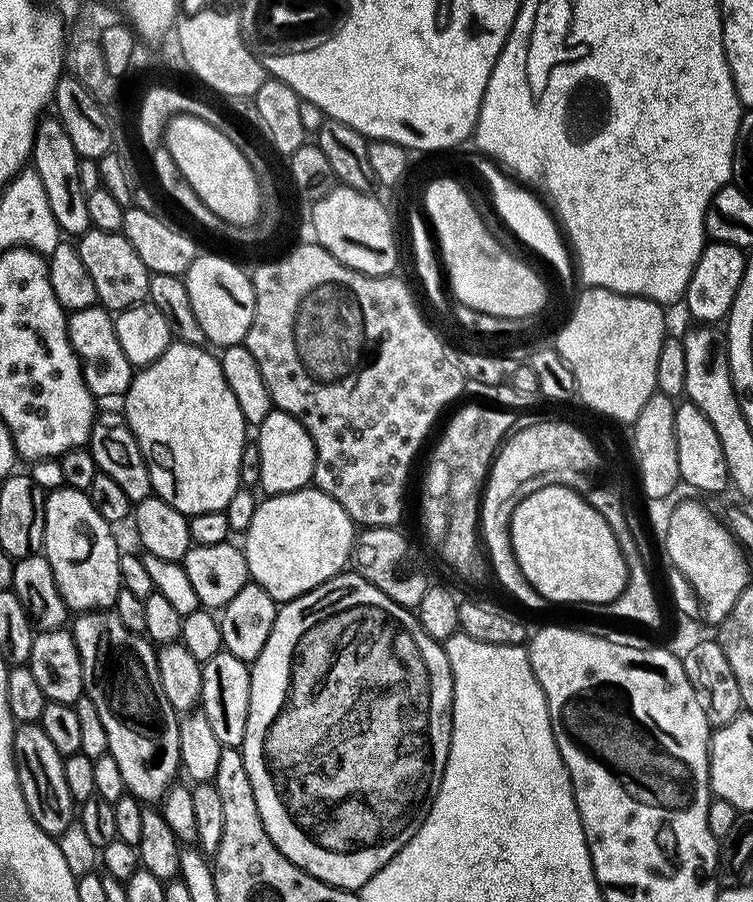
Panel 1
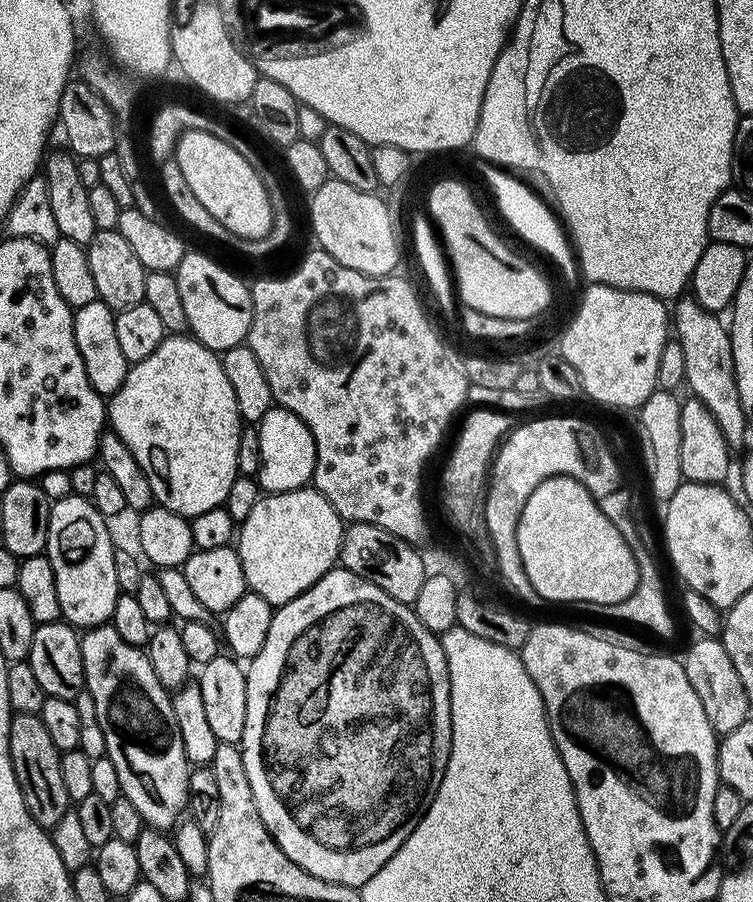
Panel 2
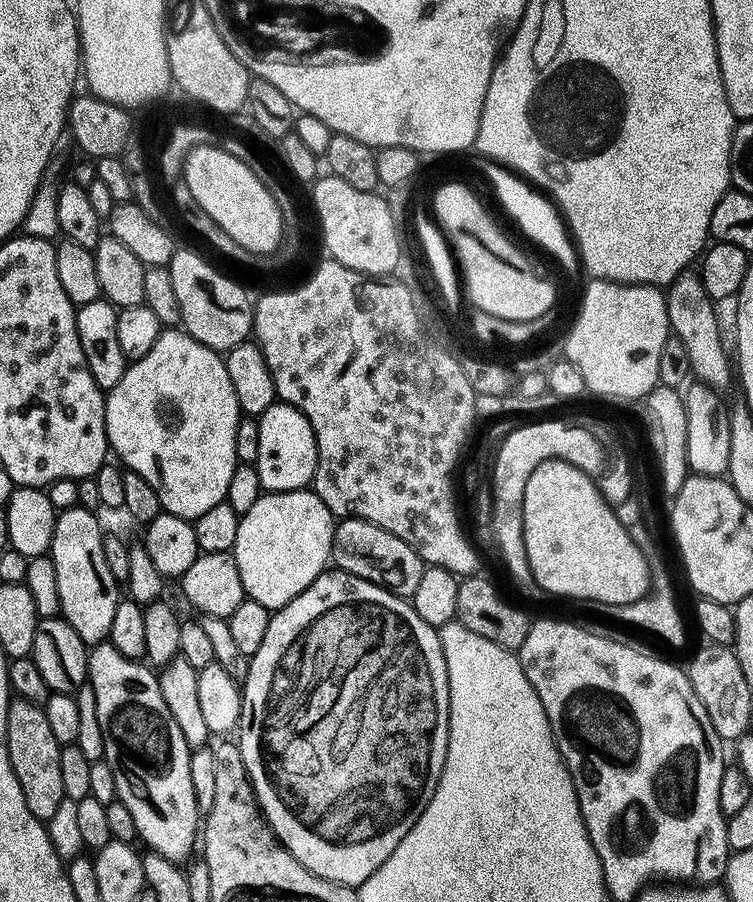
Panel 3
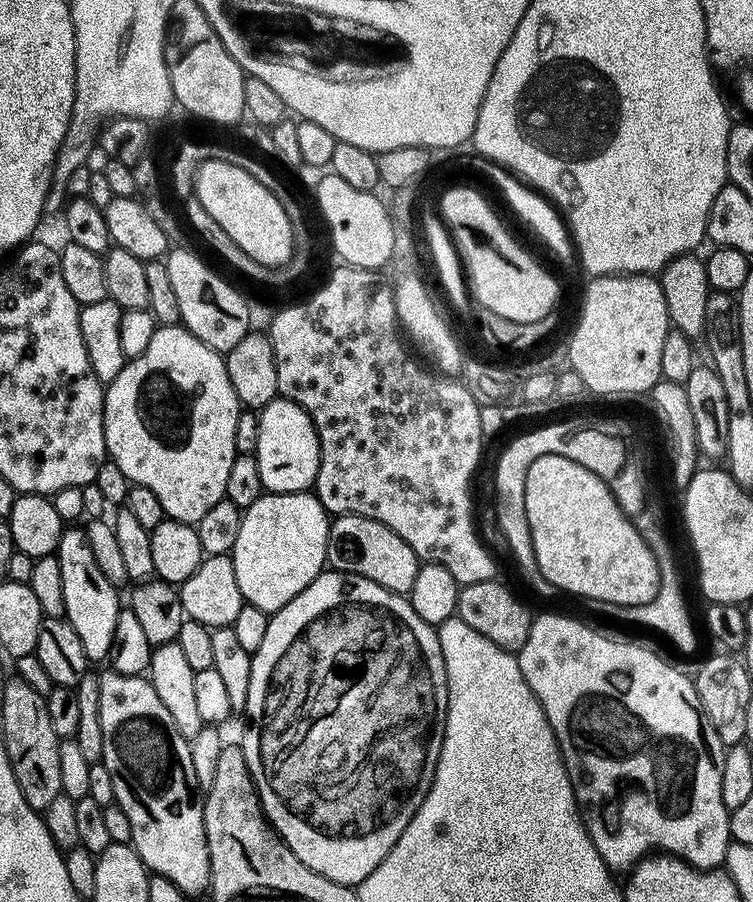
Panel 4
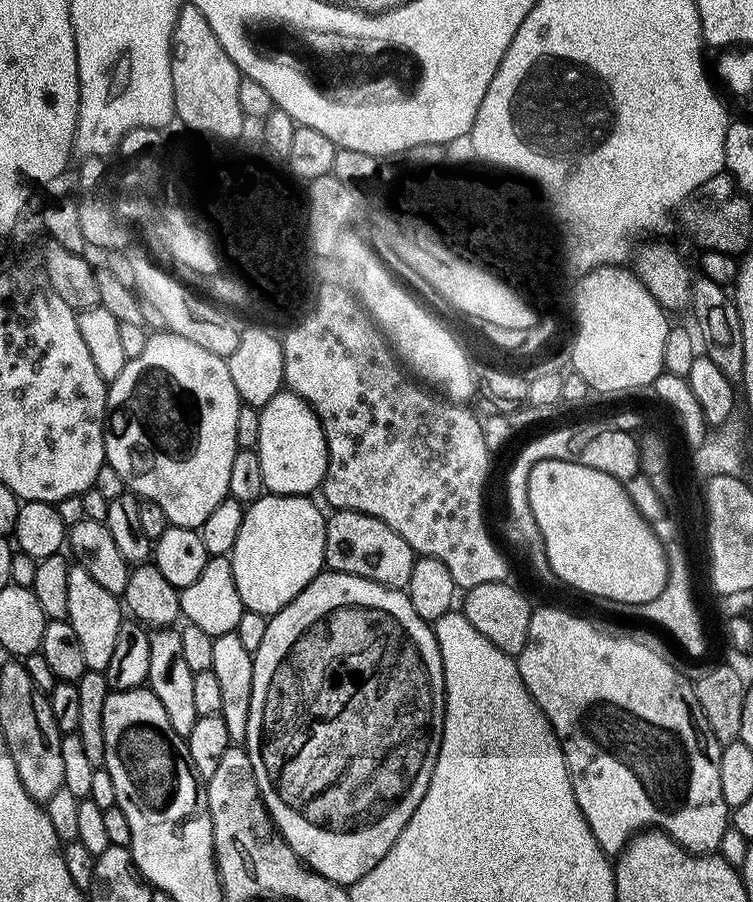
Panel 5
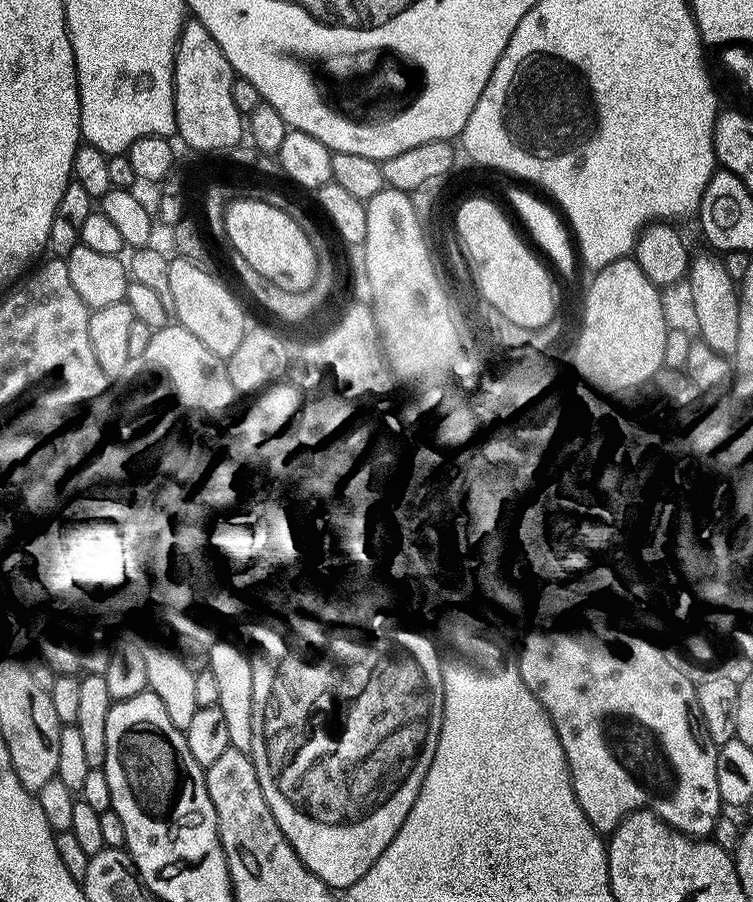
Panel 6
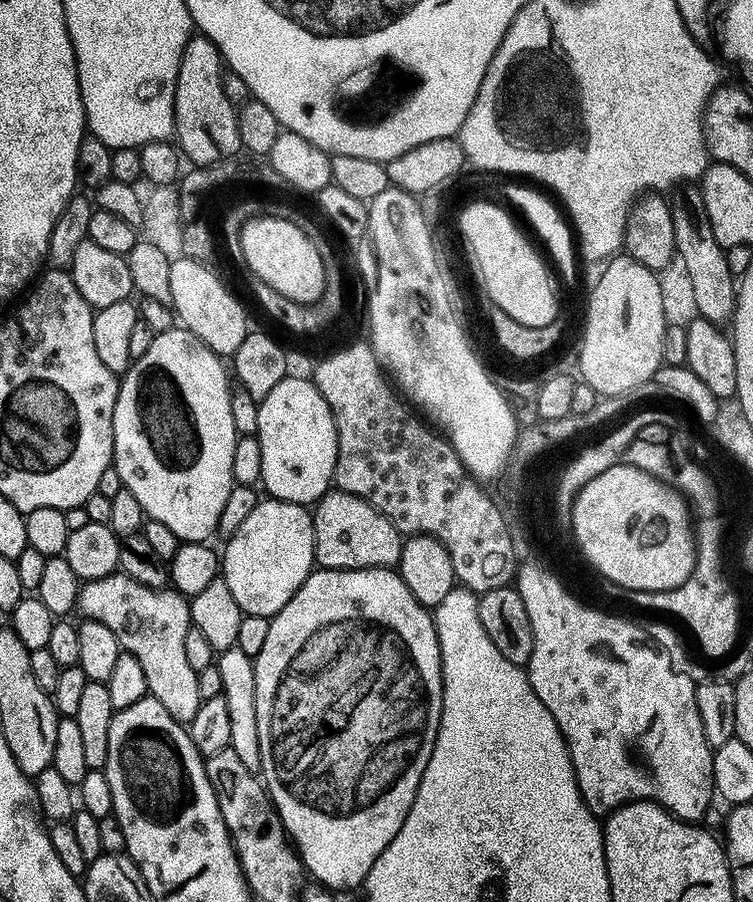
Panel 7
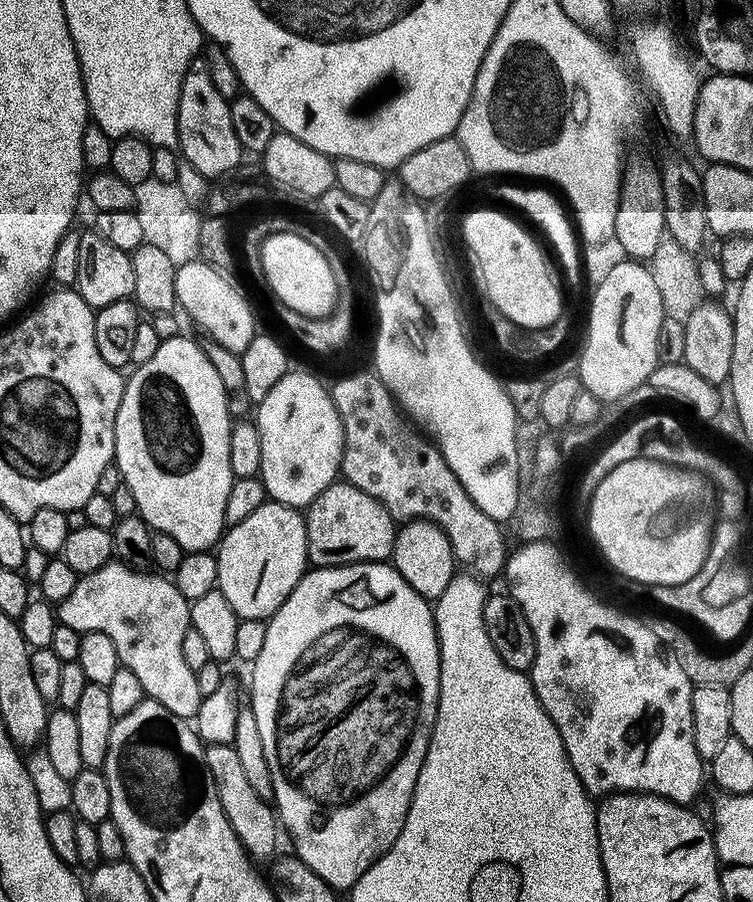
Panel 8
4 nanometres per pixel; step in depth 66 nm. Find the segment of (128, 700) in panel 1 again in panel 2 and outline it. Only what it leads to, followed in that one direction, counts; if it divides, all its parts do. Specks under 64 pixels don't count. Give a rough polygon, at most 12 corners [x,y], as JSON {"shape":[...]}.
{"shape":[[111,623],[80,636],[120,794],[175,829],[190,765],[169,689]]}

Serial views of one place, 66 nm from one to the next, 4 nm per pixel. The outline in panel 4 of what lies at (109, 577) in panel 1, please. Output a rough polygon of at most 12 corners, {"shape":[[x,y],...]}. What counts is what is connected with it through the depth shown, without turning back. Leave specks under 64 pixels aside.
{"shape":[[83,527],[54,555],[63,618],[88,662],[112,655],[121,593],[98,568]]}

